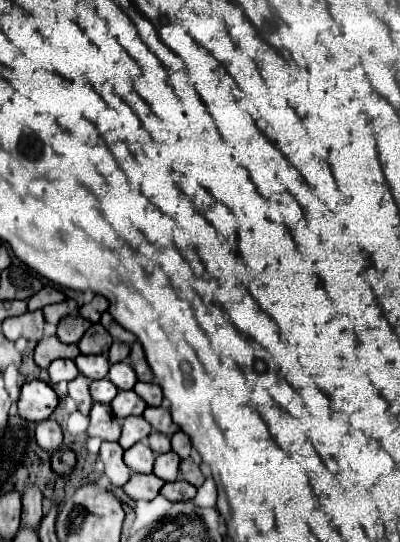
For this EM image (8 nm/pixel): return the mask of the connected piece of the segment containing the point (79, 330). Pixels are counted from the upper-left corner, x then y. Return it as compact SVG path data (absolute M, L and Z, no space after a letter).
M67 315L59 321L57 327L57 337L63 343L79 343L79 339L83 337L83 333L89 329L89 321L83 319L81 315Z

